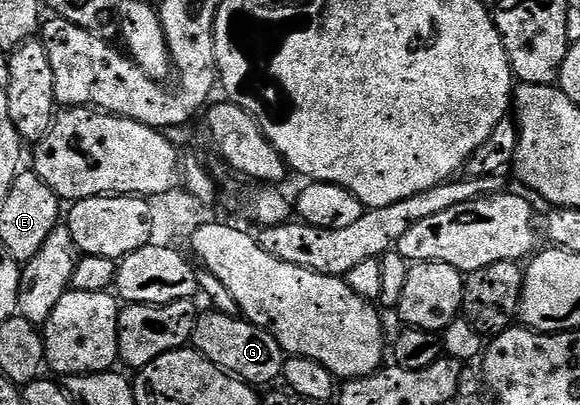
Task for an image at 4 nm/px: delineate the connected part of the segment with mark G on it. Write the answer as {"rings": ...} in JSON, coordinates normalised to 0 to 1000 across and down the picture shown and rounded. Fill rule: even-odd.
{"rings":[[[374,765],[360,768],[343,778],[334,807],[331,849],[343,874],[366,891],[374,909],[395,919],[412,938],[422,938],[433,953],[466,948],[484,931],[497,879],[460,810],[441,805],[416,778],[395,780]]]}

